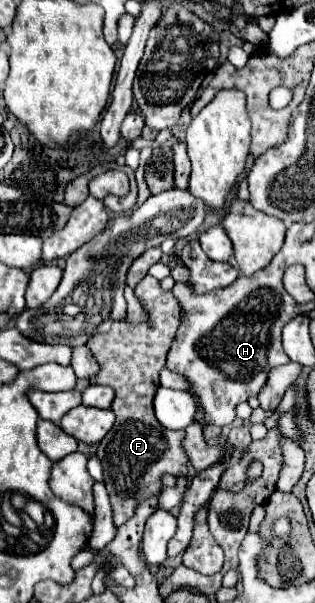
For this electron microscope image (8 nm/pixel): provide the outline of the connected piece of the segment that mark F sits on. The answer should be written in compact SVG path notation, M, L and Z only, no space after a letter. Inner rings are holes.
M146 275L134 291L138 299L144 299L144 307L150 311L148 323L130 325L114 321L108 333L92 335L88 341L88 349L100 363L100 373L96 379L90 379L90 383L104 383L116 391L110 407L116 413L116 423L114 429L100 441L96 451L104 469L104 485L110 495L116 527L134 515L140 501L160 495L164 473L174 477L186 477L188 473L188 459L180 447L184 431L160 427L152 415L152 395L160 385L158 373L166 365L166 353L180 325L180 305L174 295L170 291L162 291L158 279L150 275ZM138 377L148 377L148 381L138 381Z

